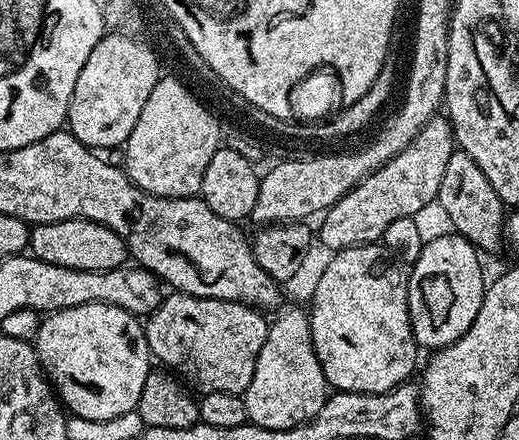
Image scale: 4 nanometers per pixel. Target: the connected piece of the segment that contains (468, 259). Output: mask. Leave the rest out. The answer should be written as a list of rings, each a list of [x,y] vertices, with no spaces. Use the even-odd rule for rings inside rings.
[[[449,234],[449,236],[436,236],[427,241],[418,254],[416,263],[411,265],[408,274],[408,309],[410,310],[410,322],[412,333],[417,345],[421,349],[435,350],[452,344],[474,322],[478,310],[482,306],[486,279],[484,280],[484,268],[480,265],[481,253],[464,236]]]

